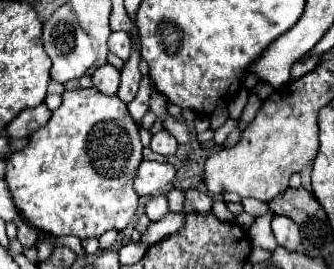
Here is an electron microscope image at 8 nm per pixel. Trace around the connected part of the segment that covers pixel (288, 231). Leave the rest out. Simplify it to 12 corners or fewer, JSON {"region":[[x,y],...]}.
{"region":[[288,217],[272,219],[278,245],[296,251],[300,229]]}

